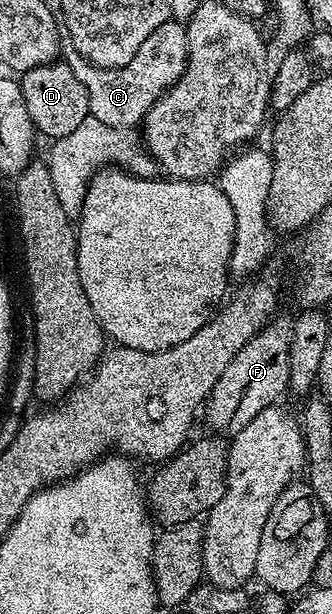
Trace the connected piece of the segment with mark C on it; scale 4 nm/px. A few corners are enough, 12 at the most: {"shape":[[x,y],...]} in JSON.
{"shape":[[169,22],[133,60],[104,70],[73,50],[66,63],[90,114],[135,129],[182,78],[188,29]]}

